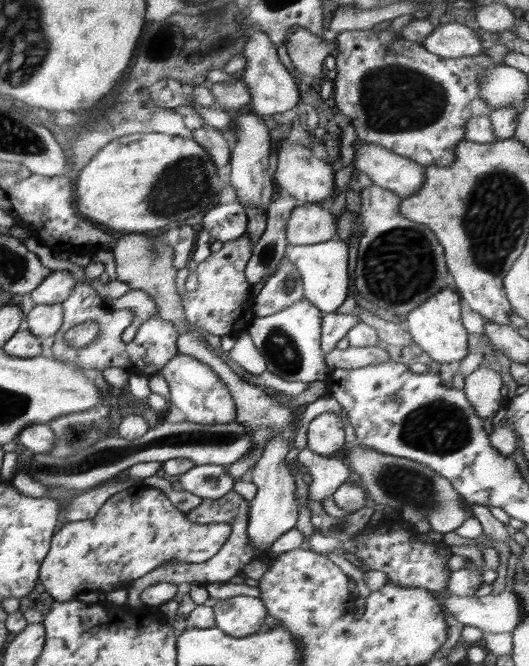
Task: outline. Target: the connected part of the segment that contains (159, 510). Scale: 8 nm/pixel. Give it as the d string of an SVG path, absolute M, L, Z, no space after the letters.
M142 487L140 494L120 491L103 504L94 518L66 523L54 533L50 550L40 566L39 579L54 600L76 599L78 594L87 591L107 594L118 588L127 589L136 579L172 559L184 563L206 562L223 547L230 534L230 525L226 523L201 525L190 522L186 514L178 510L158 488Z

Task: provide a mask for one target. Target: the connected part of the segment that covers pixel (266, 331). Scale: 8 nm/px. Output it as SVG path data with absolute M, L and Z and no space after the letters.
M303 296L280 312L262 318L255 317L246 332L266 360L266 370L291 383L326 381L331 368L327 366L321 350L323 315L316 305Z

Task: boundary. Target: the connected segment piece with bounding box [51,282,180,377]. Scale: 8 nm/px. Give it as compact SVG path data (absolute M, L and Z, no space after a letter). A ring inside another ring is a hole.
M77 282L70 296L64 300L63 304L63 322L59 331L54 335L54 345L52 346L52 356L62 362L72 363L79 368L93 368L103 371L112 366L122 367L134 374L140 374L150 377L160 373L160 370L168 364L169 360L179 354L176 342L179 338L179 332L176 326L168 320L162 320L160 314L152 316L141 324L137 334L132 342L122 340L122 332L133 322L134 312L129 308L116 310L106 303L98 292L86 283ZM84 322L94 322L98 324L98 331L95 340L83 348L75 348L65 342L65 335L70 328L84 324Z

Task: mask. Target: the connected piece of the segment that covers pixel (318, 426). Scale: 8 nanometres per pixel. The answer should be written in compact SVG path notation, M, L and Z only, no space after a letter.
M333 412L316 416L307 429L307 446L323 457L334 456L344 446L344 425Z

